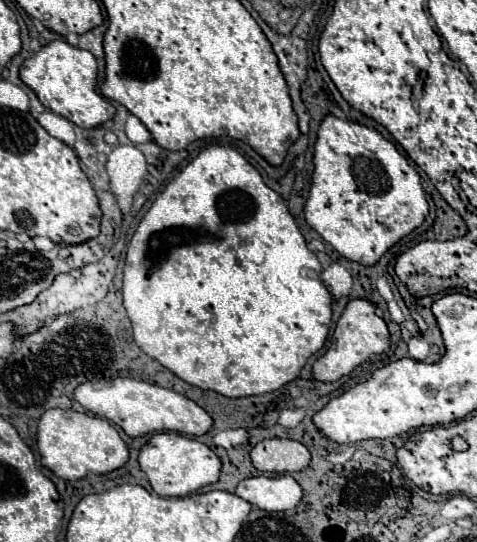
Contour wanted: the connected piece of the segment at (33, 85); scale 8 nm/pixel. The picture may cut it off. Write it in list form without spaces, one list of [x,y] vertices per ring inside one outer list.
[[[53,40],[27,58],[19,70],[19,78],[37,94],[41,104],[55,114],[71,120],[79,128],[97,128],[115,116],[115,106],[97,94],[97,62],[87,50],[69,46],[63,40]]]

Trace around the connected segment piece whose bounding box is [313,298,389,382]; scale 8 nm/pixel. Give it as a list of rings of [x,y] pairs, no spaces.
[[[353,298],[347,302],[341,318],[337,320],[337,326],[329,338],[329,348],[323,356],[317,358],[313,364],[313,376],[321,382],[333,382],[345,374],[349,374],[353,368],[357,368],[361,362],[365,362],[373,354],[383,354],[389,348],[389,330],[381,316],[377,316],[373,302],[367,298]]]

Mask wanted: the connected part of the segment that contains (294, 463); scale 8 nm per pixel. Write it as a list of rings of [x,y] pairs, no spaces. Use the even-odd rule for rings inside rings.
[[[269,438],[251,450],[253,466],[261,472],[297,472],[309,466],[311,454],[309,450],[291,438]]]

